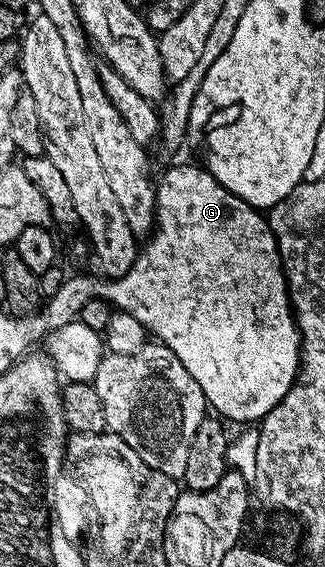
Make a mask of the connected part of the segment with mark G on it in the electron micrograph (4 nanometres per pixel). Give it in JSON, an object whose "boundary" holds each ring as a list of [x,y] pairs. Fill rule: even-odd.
{"boundary":[[[199,164],[196,165],[176,165],[173,169],[168,169],[164,174],[161,175],[159,179],[155,182],[155,191],[156,191],[156,210],[155,210],[155,226],[154,232],[147,238],[146,243],[148,246],[141,248],[136,254],[136,262],[130,267],[130,271],[126,271],[126,275],[121,277],[111,278],[110,284],[108,284],[109,292],[109,306],[115,307],[117,310],[122,312],[128,312],[130,315],[134,316],[135,319],[138,319],[138,322],[150,331],[151,336],[155,338],[157,342],[161,345],[165,345],[170,351],[175,353],[186,355],[186,364],[189,369],[191,369],[194,374],[194,383],[198,383],[198,387],[202,387],[204,392],[204,400],[209,406],[212,405],[217,414],[221,418],[227,419],[229,422],[232,421],[248,421],[244,423],[256,423],[259,422],[262,418],[268,414],[269,411],[277,405],[279,401],[283,399],[286,395],[286,391],[290,391],[290,387],[296,382],[296,374],[300,371],[300,333],[296,330],[296,318],[292,311],[292,303],[288,299],[288,280],[284,277],[284,267],[280,263],[280,252],[276,246],[276,236],[272,234],[272,228],[268,225],[268,218],[265,216],[261,210],[256,209],[253,205],[247,205],[242,199],[238,199],[238,195],[234,195],[230,191],[226,191],[226,187],[222,187],[222,183],[218,183],[218,179],[214,179],[214,175],[210,175],[208,170],[201,167]],[[244,321],[256,321],[256,329],[248,329],[248,325]]]}

